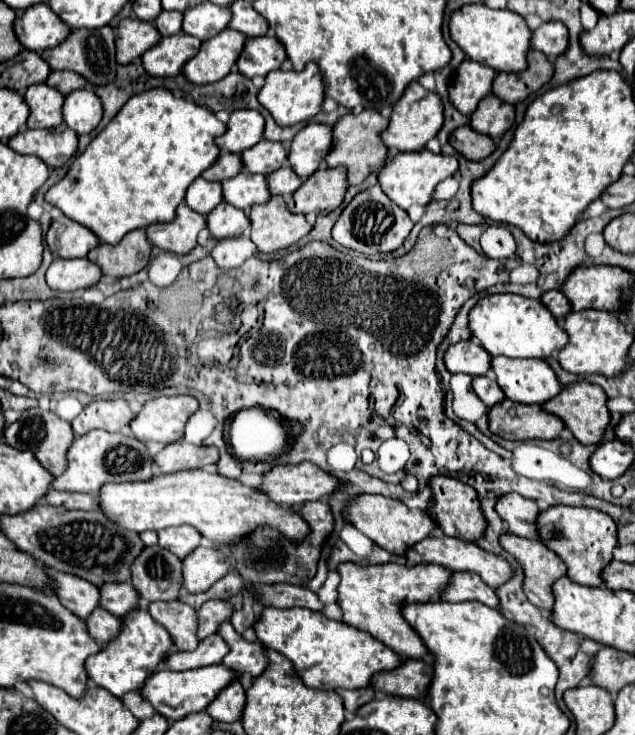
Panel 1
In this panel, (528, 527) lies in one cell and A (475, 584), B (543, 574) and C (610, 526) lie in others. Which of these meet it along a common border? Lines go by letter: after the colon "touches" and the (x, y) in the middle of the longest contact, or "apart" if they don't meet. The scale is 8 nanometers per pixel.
A: apart
B: touches (522, 537)
C: touches (537, 525)

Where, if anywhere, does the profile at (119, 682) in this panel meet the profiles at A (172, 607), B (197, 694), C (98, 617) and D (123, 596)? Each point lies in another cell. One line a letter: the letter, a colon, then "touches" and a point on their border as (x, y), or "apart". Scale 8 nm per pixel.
A: touches (163, 627)
B: touches (149, 676)
C: touches (116, 635)
D: touches (130, 612)

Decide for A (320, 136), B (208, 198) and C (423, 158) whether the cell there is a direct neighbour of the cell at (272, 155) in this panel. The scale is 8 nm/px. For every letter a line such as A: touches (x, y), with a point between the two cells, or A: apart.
A: touches (286, 155)
B: apart
C: apart

